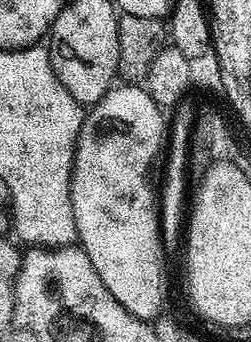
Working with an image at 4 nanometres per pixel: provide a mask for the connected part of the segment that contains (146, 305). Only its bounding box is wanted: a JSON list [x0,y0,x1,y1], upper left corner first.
[71,82,167,322]

